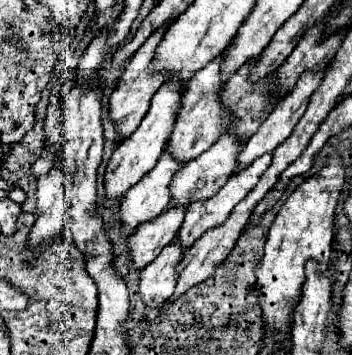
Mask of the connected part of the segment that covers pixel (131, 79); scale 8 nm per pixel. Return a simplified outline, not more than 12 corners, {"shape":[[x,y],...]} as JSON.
{"shape":[[169,26],[147,38],[127,62],[109,98],[121,140],[139,126],[163,72],[151,72]]}

